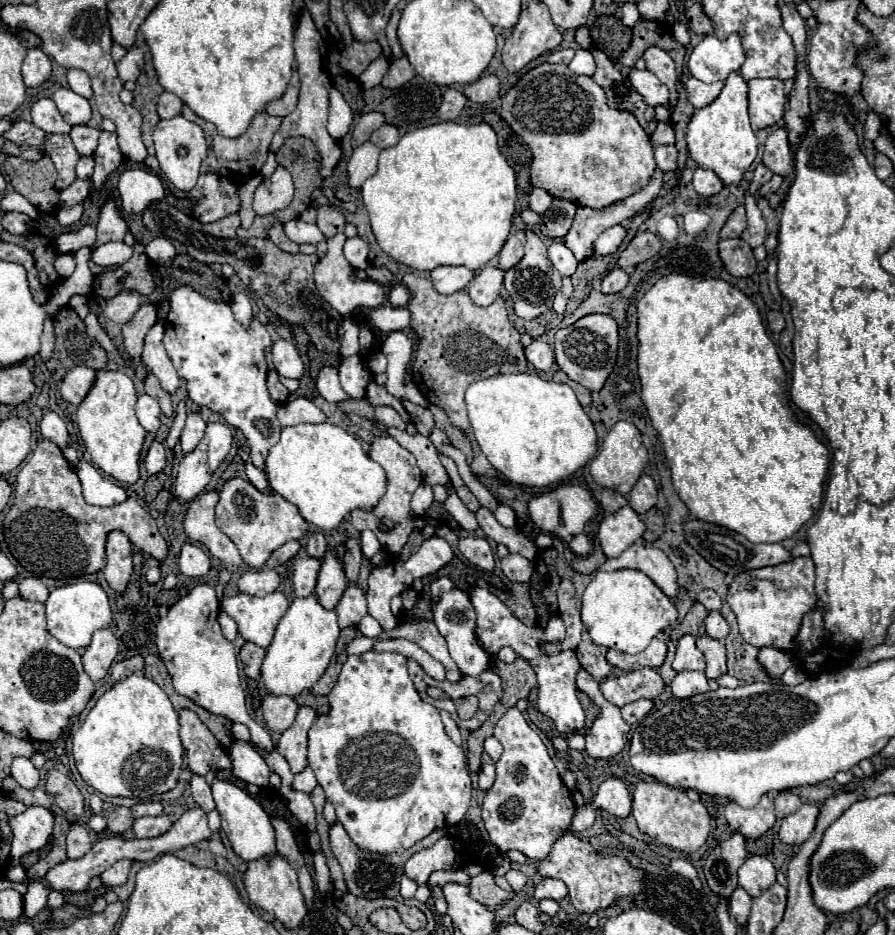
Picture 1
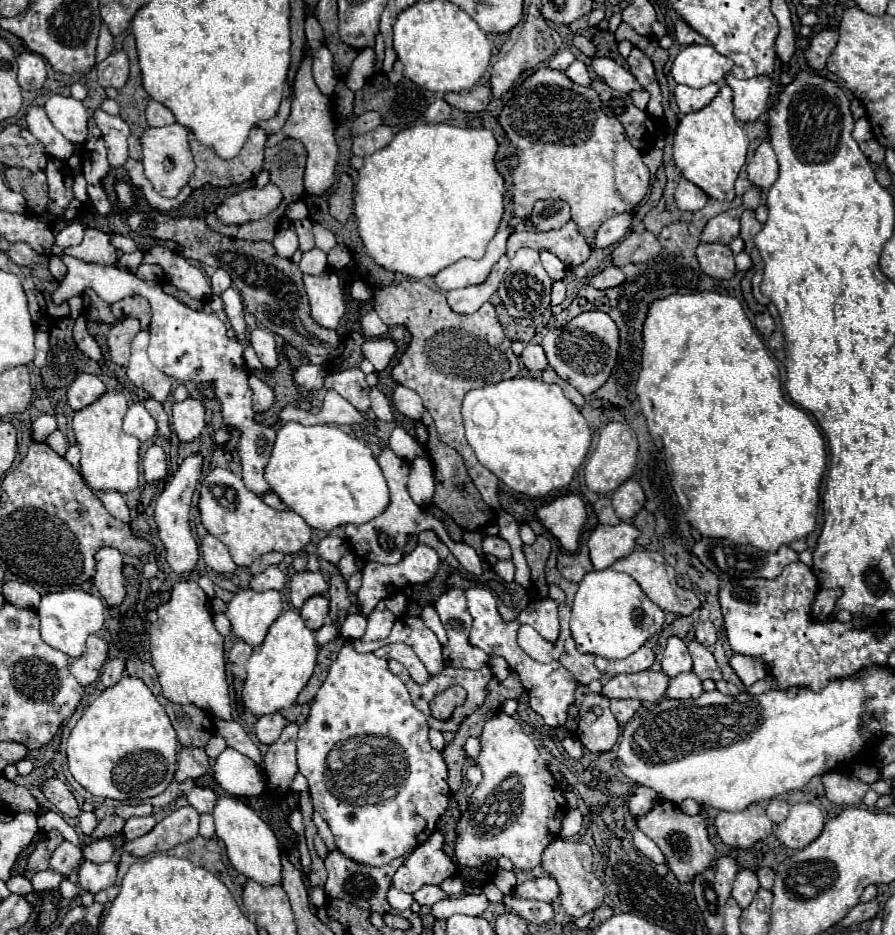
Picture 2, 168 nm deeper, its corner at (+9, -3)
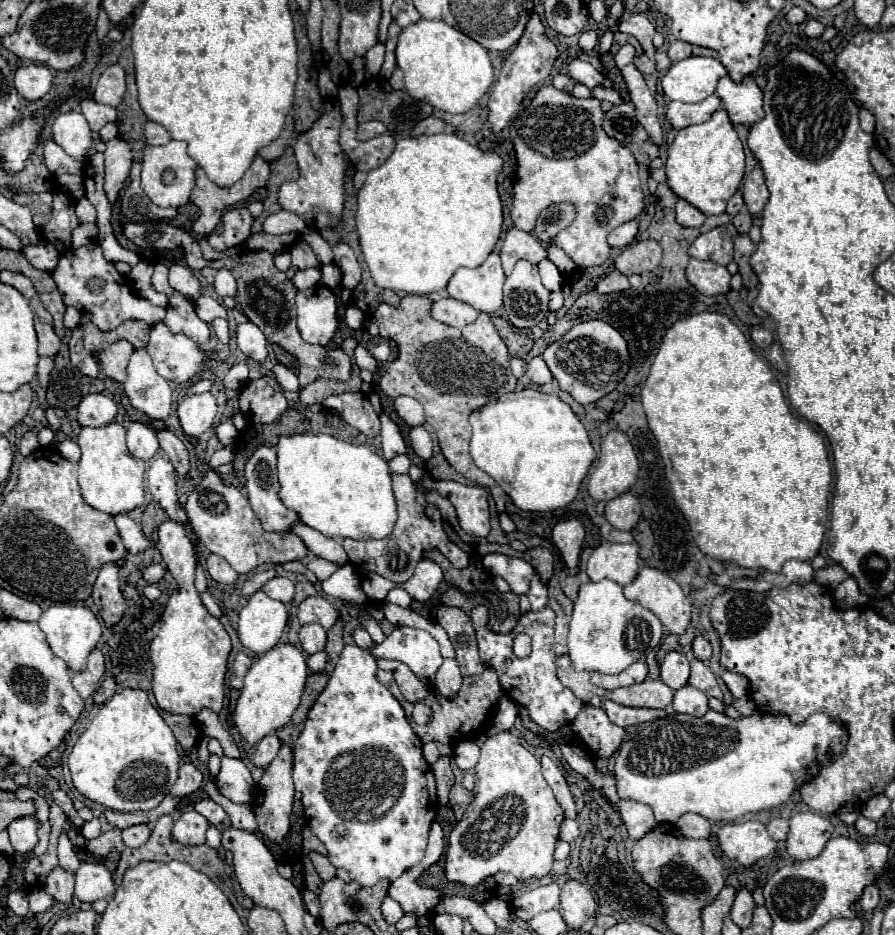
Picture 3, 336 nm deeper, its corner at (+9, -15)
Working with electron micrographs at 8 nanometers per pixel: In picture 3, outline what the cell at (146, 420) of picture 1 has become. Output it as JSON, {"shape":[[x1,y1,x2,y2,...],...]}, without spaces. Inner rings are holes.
{"shape":[[131,422,127,426,127,448,135,458,151,460,159,450,155,430,141,422]]}

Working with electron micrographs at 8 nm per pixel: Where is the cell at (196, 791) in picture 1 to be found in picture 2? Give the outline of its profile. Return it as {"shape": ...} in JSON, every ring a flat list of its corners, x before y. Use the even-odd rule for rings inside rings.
{"shape":[[195,786,189,794,187,794,187,800,189,800,189,804,199,812,199,814,211,814,213,812,213,808,215,808,215,804,217,804,217,796,215,796,215,792,211,790,211,788,199,788,199,786]]}

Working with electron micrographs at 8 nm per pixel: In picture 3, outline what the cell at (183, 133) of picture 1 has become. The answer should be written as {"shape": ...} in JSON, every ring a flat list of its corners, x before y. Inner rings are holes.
{"shape":[[171,140,165,146,145,146,143,150,143,172,141,172,141,188,157,206,185,206,189,202,189,194,195,186,195,160,187,154,187,144,179,140]]}

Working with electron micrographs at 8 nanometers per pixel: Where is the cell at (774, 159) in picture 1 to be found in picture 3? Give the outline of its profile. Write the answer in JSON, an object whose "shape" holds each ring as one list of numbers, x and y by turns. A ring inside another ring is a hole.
{"shape":[[755,166,743,180,743,198,751,214,759,214,769,200,769,190,761,166]]}

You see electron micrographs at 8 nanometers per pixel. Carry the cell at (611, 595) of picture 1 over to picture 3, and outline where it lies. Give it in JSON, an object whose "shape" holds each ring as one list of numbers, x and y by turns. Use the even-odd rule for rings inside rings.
{"shape":[[613,580,587,582,579,588,569,630,569,658,575,670,595,670,601,674,619,674,659,646,663,636,661,620,637,602,623,596]]}

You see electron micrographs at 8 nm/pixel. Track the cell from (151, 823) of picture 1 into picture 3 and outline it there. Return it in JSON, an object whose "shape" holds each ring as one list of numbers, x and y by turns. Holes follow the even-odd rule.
{"shape":[[139,824,139,826,131,826,123,830,123,842,129,848,139,848,143,846,151,836,151,830,147,824]]}

